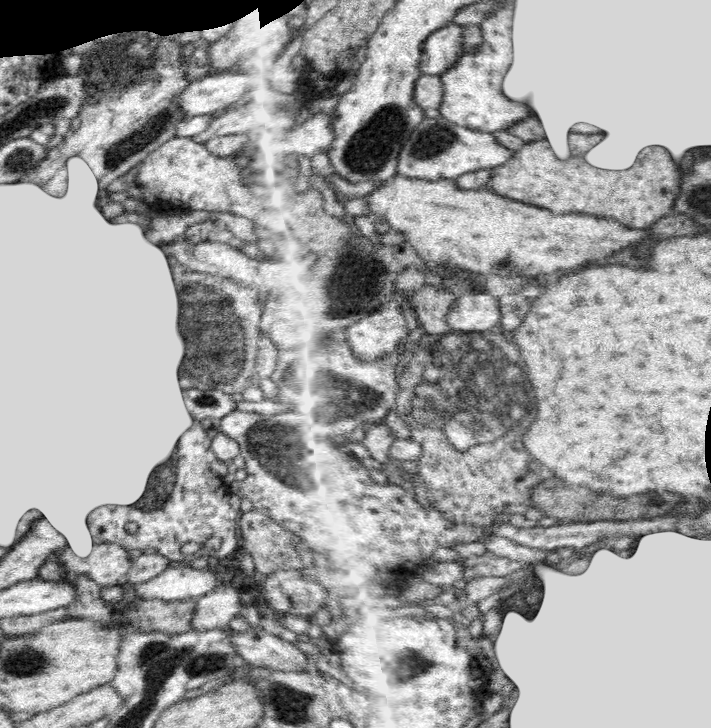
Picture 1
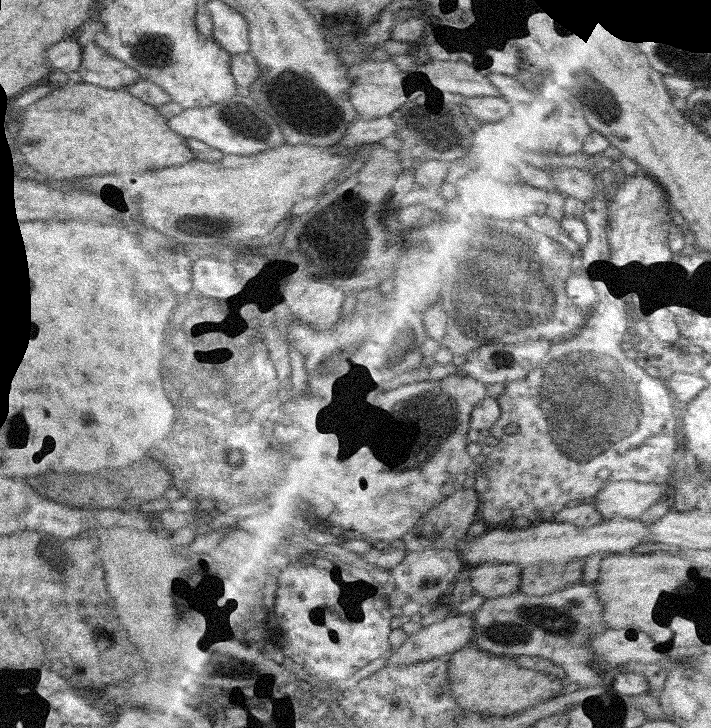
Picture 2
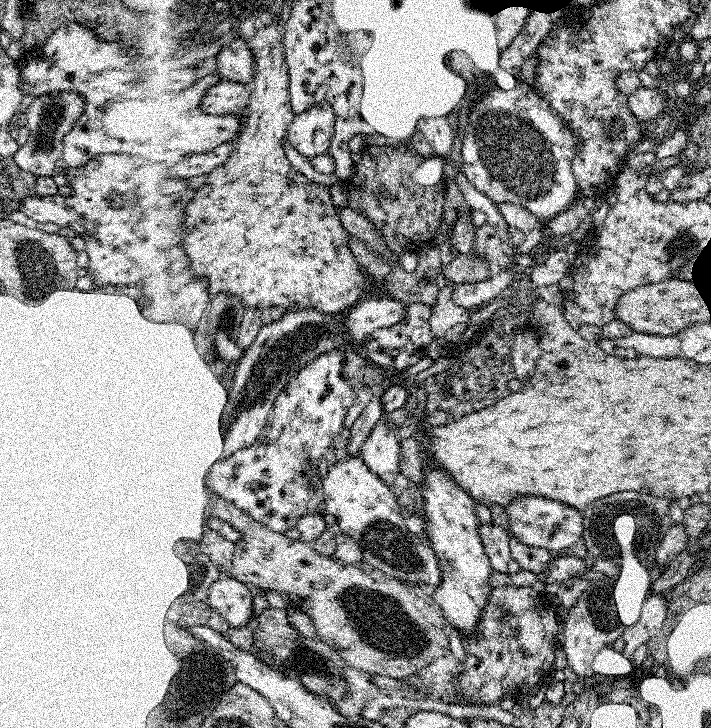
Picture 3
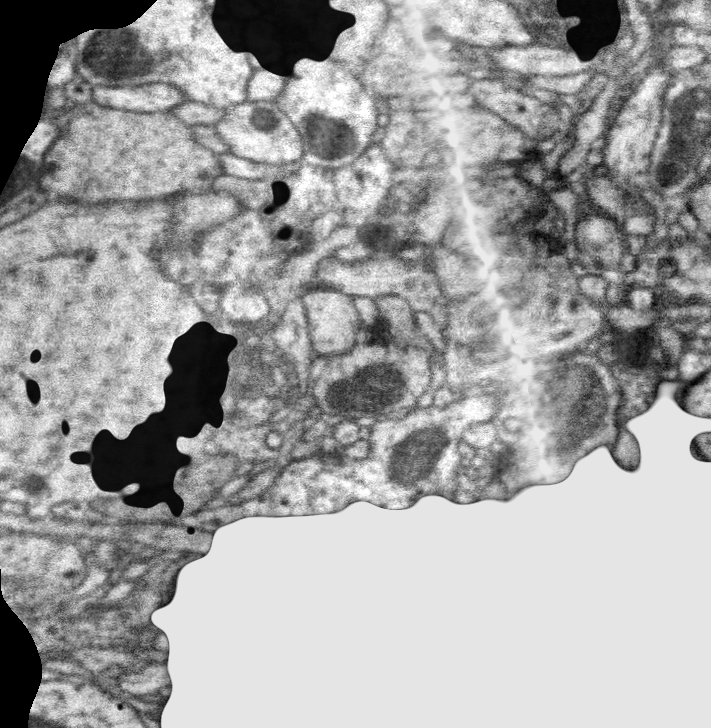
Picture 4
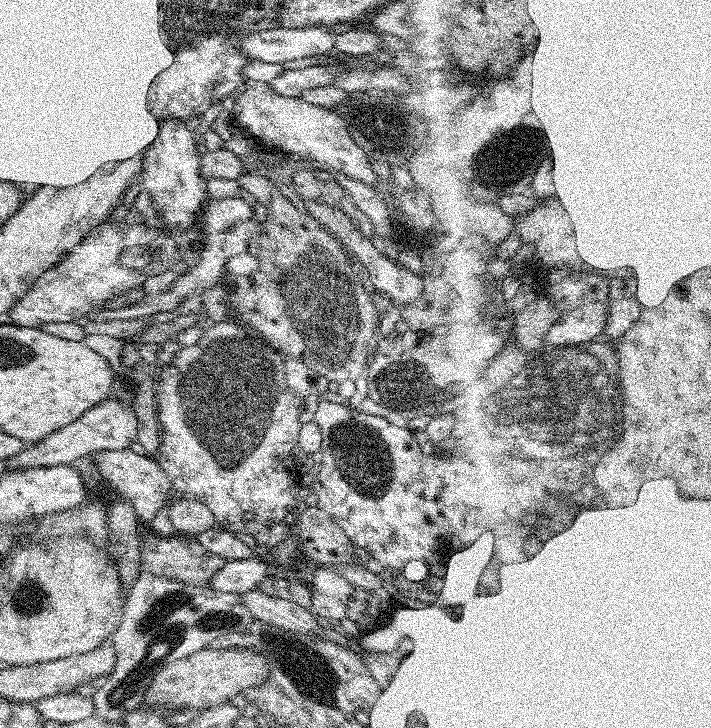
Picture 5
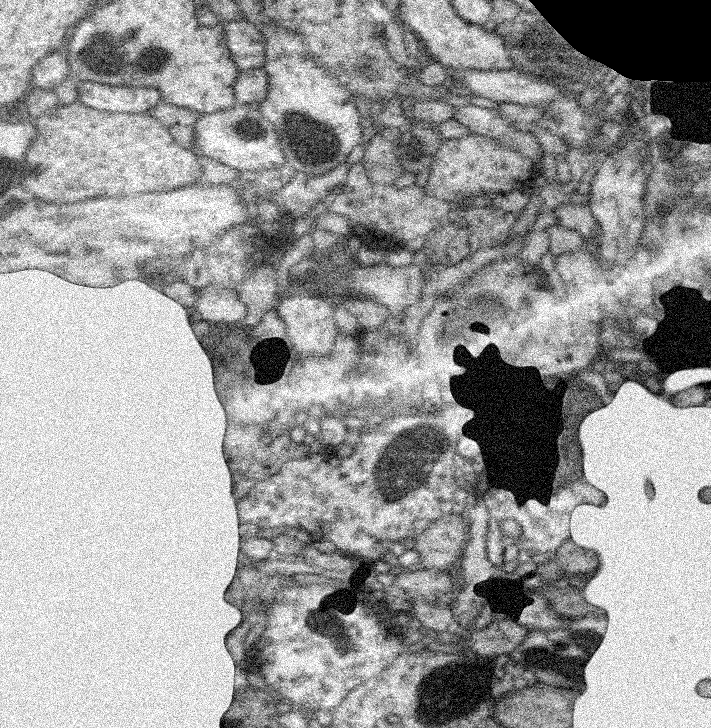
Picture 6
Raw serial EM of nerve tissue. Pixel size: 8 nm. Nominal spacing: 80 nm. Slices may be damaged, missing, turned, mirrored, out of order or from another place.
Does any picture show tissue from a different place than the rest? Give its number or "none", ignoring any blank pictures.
3

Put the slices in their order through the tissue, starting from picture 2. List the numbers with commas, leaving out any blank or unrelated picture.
2, 1, 5, 6, 4

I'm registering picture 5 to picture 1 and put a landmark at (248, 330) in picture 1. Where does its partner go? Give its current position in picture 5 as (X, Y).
(366, 324)

